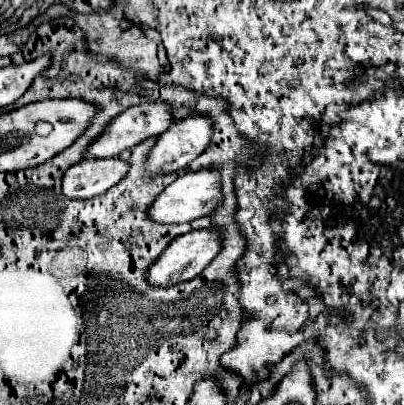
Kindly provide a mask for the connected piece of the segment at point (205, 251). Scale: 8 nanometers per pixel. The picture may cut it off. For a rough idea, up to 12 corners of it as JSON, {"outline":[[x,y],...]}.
{"outline":[[215,231],[175,237],[147,267],[151,287],[191,281],[219,253]]}

